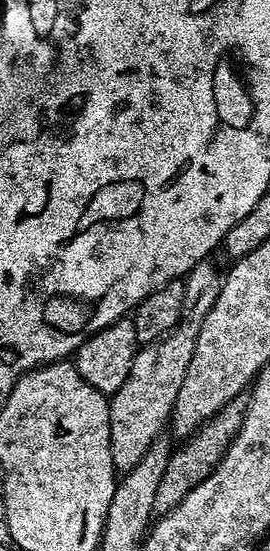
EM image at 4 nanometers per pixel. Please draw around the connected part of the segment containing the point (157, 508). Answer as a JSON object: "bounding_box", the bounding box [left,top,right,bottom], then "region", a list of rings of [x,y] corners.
{"bounding_box":[154,398,246,512],"region":[[[243,398],[230,400],[216,416],[203,423],[193,435],[189,435],[176,450],[173,450],[166,465],[166,473],[162,473],[162,481],[158,484],[158,497],[154,497],[154,512],[173,511],[186,497],[186,493],[190,493],[190,489],[198,486],[218,466],[228,452],[232,438],[244,424],[245,410],[246,403]]]}

